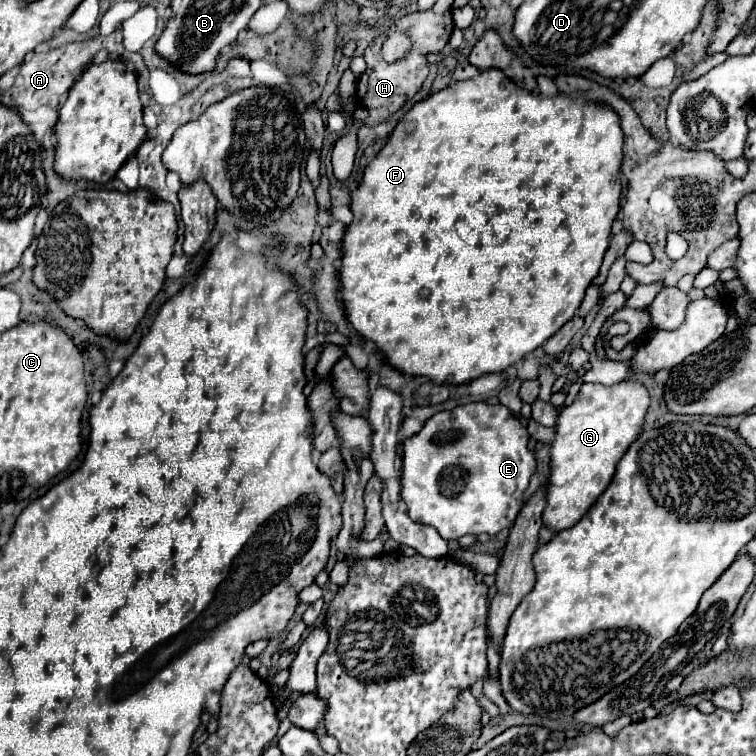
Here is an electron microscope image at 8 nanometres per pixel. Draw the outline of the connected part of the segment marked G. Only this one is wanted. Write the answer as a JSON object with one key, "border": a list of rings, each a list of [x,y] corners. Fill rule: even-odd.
{"border":[[[637,380],[613,386],[583,384],[557,420],[557,436],[551,442],[551,472],[543,522],[553,532],[571,528],[595,504],[609,486],[615,468],[627,448],[637,440],[649,410],[649,390]]]}

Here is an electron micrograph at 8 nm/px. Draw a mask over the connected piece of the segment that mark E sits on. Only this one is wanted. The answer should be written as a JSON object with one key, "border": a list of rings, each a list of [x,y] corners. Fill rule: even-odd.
{"border":[[[473,402],[431,416],[419,434],[403,442],[401,498],[407,504],[411,520],[433,526],[445,540],[457,540],[465,534],[479,536],[483,532],[495,536],[501,530],[511,528],[537,468],[537,460],[527,448],[527,440],[527,428],[501,404],[491,406],[485,402]]]}

